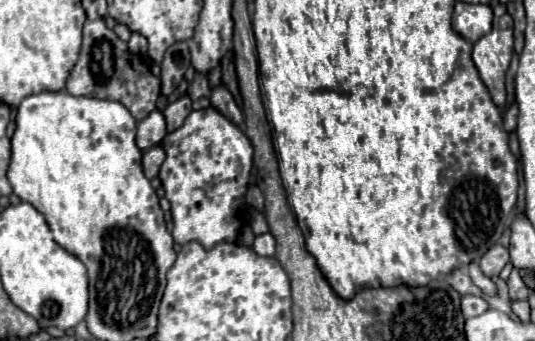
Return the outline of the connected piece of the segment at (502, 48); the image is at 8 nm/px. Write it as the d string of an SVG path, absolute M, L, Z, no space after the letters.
M496 16L492 30L474 44L474 64L496 106L506 106L506 70L512 58L512 18Z

